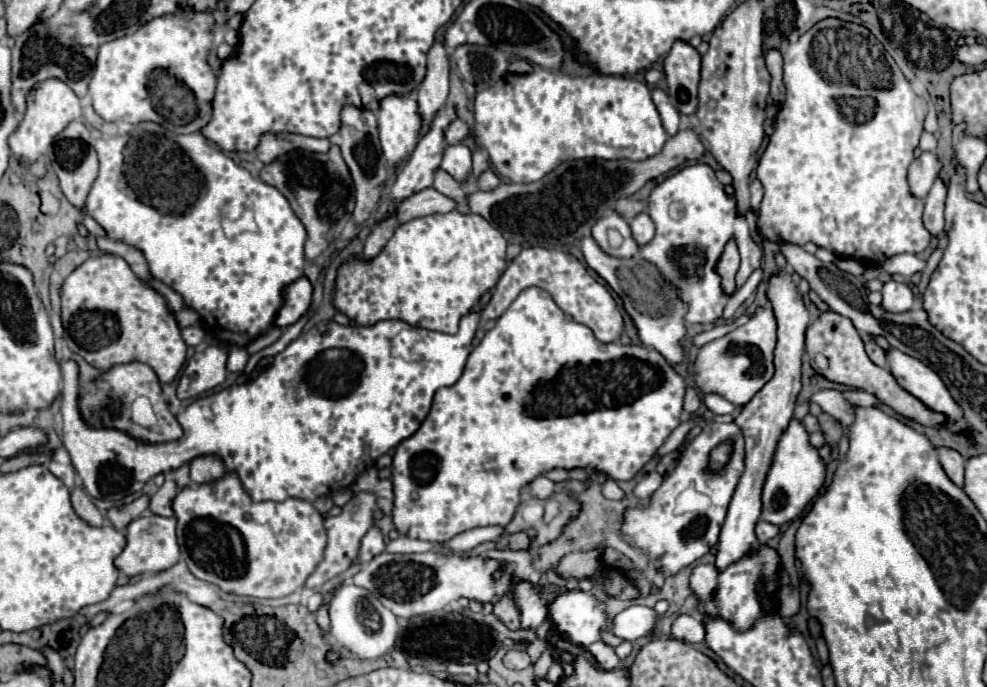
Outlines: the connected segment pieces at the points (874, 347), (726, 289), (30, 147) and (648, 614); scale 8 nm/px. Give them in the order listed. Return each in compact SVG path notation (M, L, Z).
M871 339L867 345L865 345L865 351L869 355L869 359L875 363L875 365L887 365L887 357L885 357L885 351Z
M731 239L727 241L717 265L715 265L715 271L719 273L721 277L721 285L723 285L723 293L727 295L733 295L737 291L737 285L735 285L735 273L739 271L739 249L737 249L737 241Z
M47 79L43 83L37 83L33 87L33 91L29 93L27 111L25 111L25 117L23 117L21 125L9 137L11 153L15 155L19 165L27 169L31 163L35 163L39 157L43 157L45 151L51 149L51 141L55 141L55 137L71 121L75 121L79 117L81 117L81 101L79 101L79 97L73 93L73 89L69 85L65 85L59 79Z
M633 605L625 611L621 611L613 623L611 623L611 631L613 635L627 639L627 641L635 641L639 637L647 637L655 631L655 623L657 623L657 613L651 607L643 607L643 605Z

